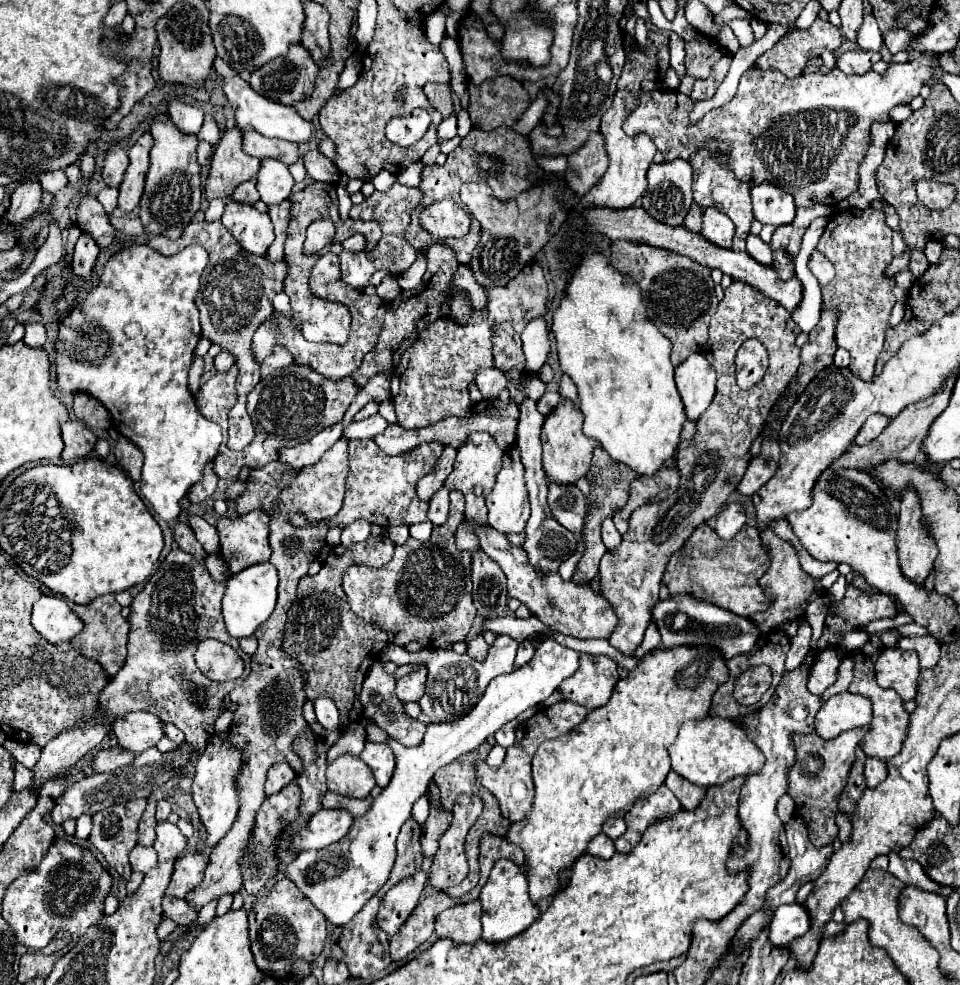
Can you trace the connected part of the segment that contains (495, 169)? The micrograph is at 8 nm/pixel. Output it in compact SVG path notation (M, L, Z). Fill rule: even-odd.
M506 126L492 132L472 128L468 136L462 138L460 146L448 154L448 160L442 166L438 164L424 166L422 182L420 182L420 190L424 192L422 204L430 205L442 198L452 198L460 202L460 186L466 182L484 182L494 190L494 194L500 200L512 200L520 192L534 186L540 174L542 168L534 162L530 152L530 142L526 136Z

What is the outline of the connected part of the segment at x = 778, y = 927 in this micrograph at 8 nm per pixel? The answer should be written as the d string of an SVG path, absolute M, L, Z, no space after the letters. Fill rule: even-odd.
M802 904L780 906L774 912L774 918L768 928L768 944L772 946L788 946L794 938L806 934L810 928L810 916Z

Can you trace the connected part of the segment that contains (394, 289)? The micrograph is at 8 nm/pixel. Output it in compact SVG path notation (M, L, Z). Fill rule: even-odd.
M386 276L386 278L382 280L382 284L376 288L376 292L378 292L378 296L380 296L384 302L392 302L402 290L400 290L400 286L398 286L398 282L396 282L394 276Z

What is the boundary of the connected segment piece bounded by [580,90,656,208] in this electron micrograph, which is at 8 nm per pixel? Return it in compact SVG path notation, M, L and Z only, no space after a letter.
M618 90L614 94L612 106L604 112L600 132L606 138L606 150L610 158L610 166L604 172L604 176L590 188L590 192L584 196L580 202L580 208L590 208L590 206L608 206L608 208L628 208L632 206L646 190L646 170L652 164L652 158L656 154L656 146L648 134L636 134L636 136L626 136L622 130L622 122L630 112L640 104L640 98L634 96L628 90Z

